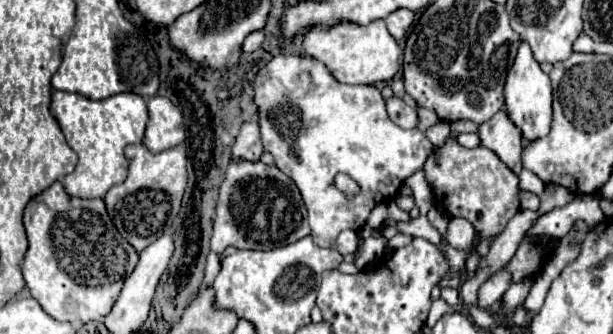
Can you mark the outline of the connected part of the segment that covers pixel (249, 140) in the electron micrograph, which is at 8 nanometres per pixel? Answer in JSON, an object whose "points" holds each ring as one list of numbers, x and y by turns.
{"points":[[248,121,242,125,236,143,232,147,232,159,236,161,258,161,262,155,262,141,256,121]]}

